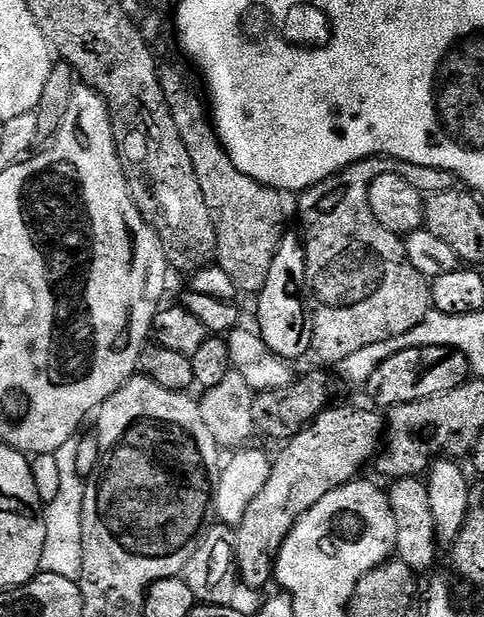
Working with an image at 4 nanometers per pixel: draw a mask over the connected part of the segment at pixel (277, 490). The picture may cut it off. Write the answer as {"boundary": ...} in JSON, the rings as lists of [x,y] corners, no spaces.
{"boundary":[[[328,406],[312,424],[280,447],[283,449],[271,473],[268,476],[266,473],[261,490],[255,493],[253,502],[249,502],[235,532],[235,563],[238,579],[242,583],[244,580],[251,588],[263,588],[267,583],[270,585],[277,549],[296,520],[321,502],[325,494],[350,484],[367,463],[367,467],[372,463],[377,445],[385,436],[384,417],[375,412],[367,408]]]}

